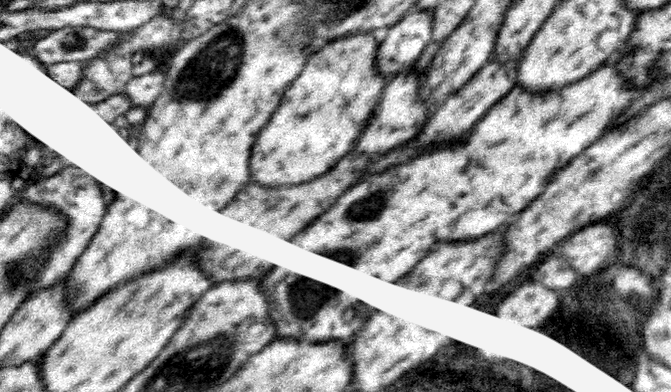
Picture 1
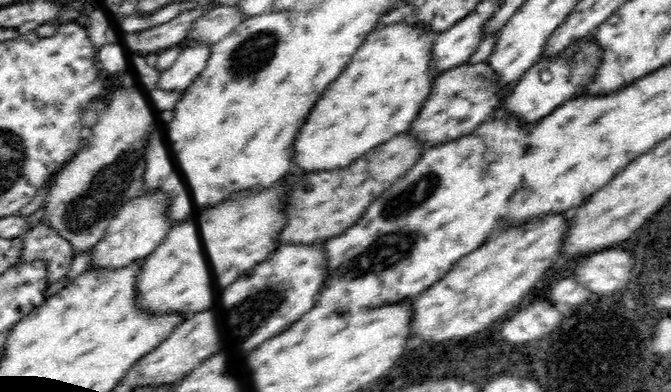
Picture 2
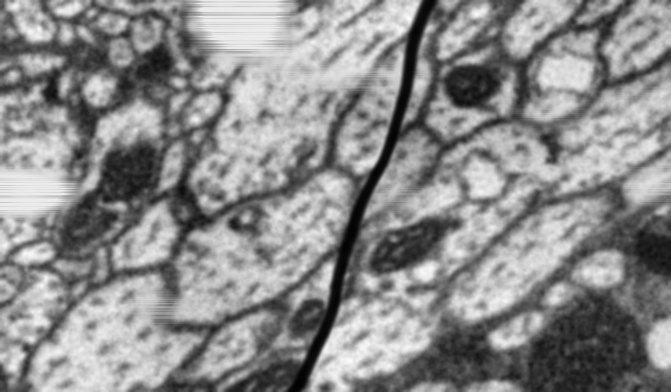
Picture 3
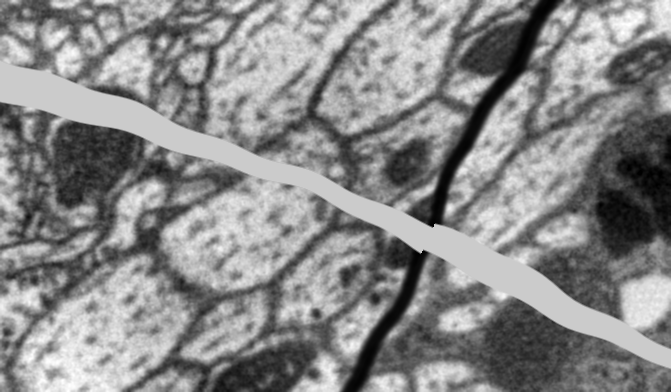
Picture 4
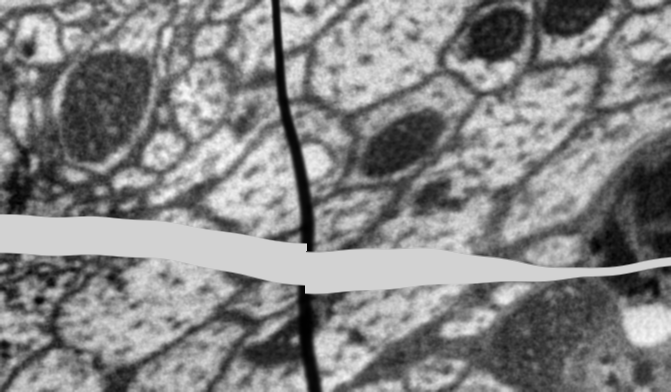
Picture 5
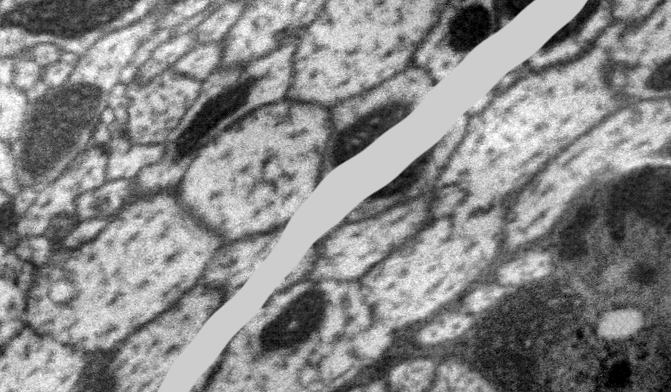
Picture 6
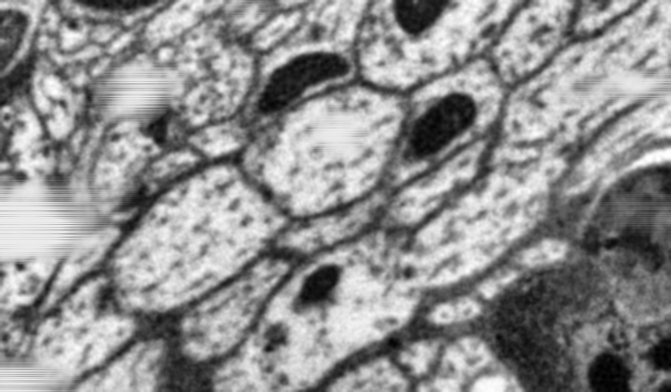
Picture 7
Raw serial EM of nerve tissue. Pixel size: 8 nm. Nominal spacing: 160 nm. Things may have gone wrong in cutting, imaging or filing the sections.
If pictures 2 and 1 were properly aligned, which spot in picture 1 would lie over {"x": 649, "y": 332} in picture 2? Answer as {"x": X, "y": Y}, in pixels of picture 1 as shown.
{"x": 629, "y": 313}

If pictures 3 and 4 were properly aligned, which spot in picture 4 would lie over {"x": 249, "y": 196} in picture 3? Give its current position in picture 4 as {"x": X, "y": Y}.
{"x": 211, "y": 197}

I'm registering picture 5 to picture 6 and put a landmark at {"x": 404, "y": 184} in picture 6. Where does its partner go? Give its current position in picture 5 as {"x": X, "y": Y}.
{"x": 430, "y": 144}

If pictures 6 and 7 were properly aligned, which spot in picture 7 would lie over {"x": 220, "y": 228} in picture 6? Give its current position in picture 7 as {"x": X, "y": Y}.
{"x": 260, "y": 220}

